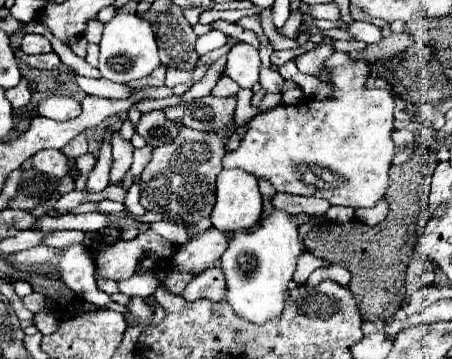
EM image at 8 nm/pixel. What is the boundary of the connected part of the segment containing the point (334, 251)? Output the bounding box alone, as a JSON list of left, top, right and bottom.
[305,146,429,322]

